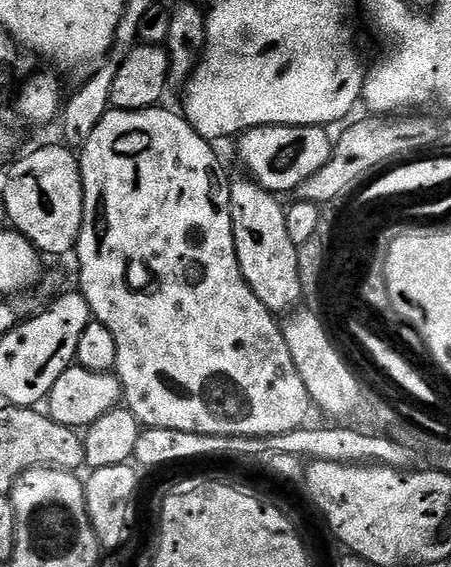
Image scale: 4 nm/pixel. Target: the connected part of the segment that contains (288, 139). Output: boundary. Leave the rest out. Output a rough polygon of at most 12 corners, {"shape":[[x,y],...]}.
{"shape":[[326,127],[237,136],[249,178],[297,192],[332,157]]}

